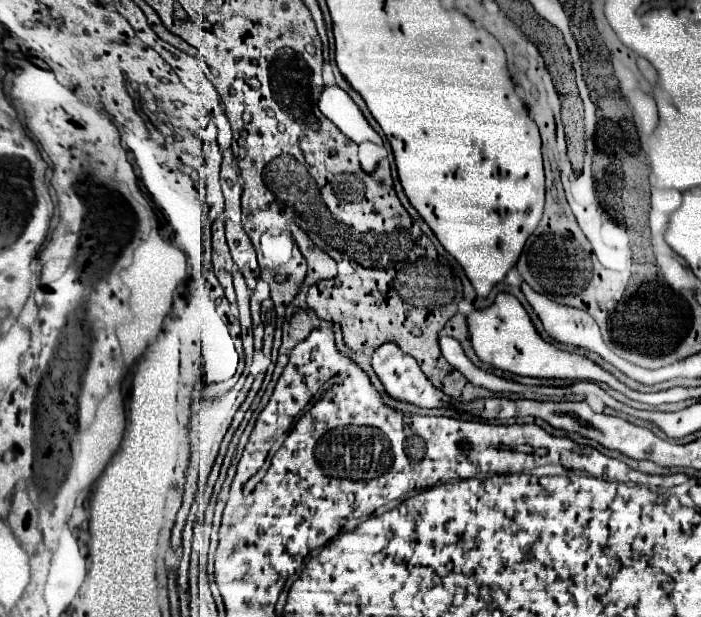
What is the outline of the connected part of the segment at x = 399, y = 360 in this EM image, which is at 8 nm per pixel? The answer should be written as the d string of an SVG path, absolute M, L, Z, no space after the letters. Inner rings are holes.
M385 342L381 344L375 352L373 352L373 370L375 374L379 376L379 380L383 382L387 394L395 400L401 400L401 402L409 402L409 404L415 404L415 406L421 406L421 408L439 408L441 404L441 398L443 398L443 392L439 388L435 388L427 376L421 372L417 360L405 352L401 352L401 348L393 342Z

